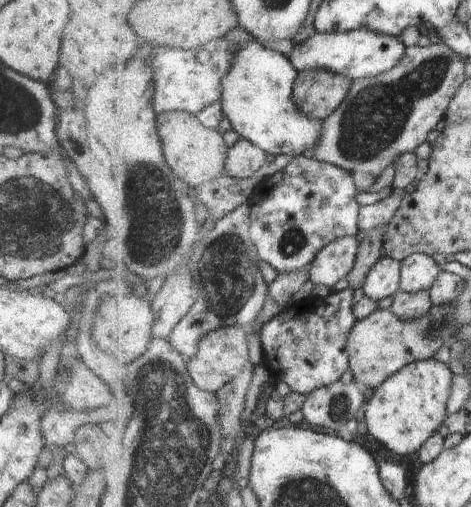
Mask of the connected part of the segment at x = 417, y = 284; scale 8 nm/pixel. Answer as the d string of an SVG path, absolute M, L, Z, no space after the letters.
M415 253L403 261L401 289L413 294L431 290L443 272L436 259L425 253Z

